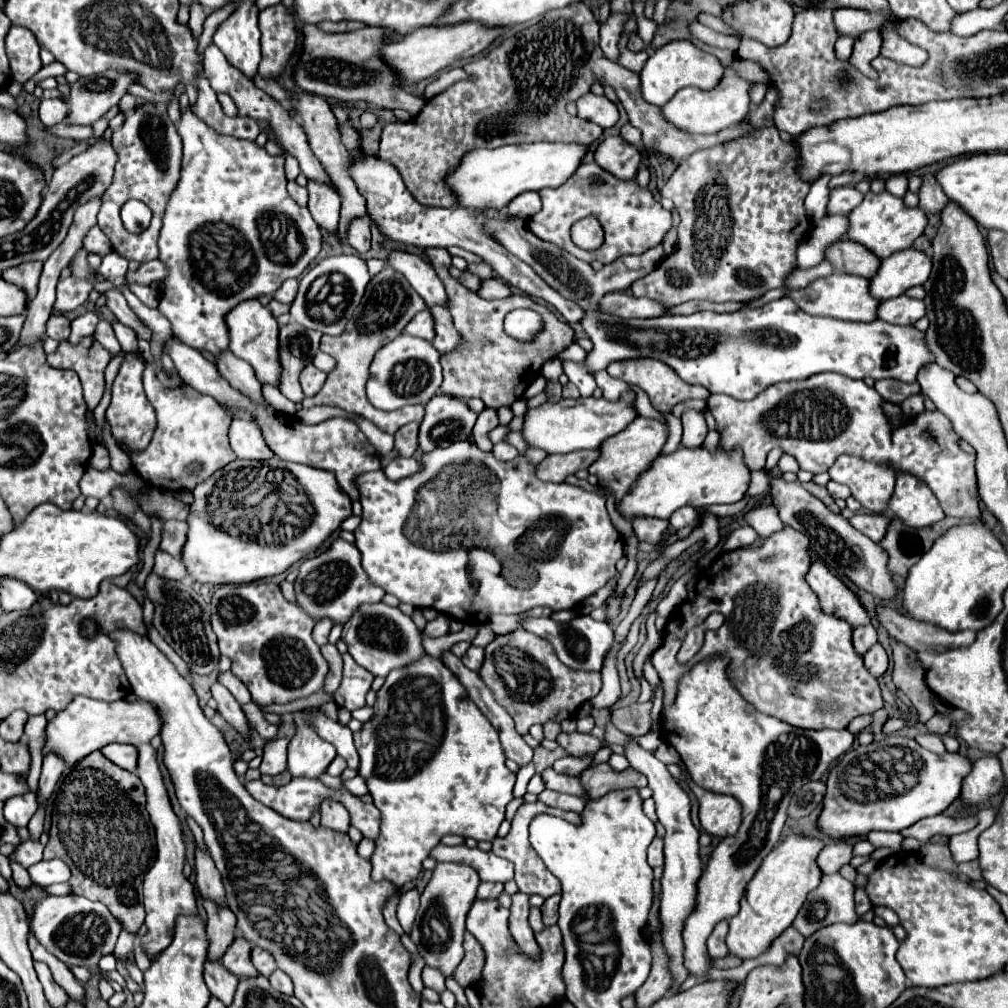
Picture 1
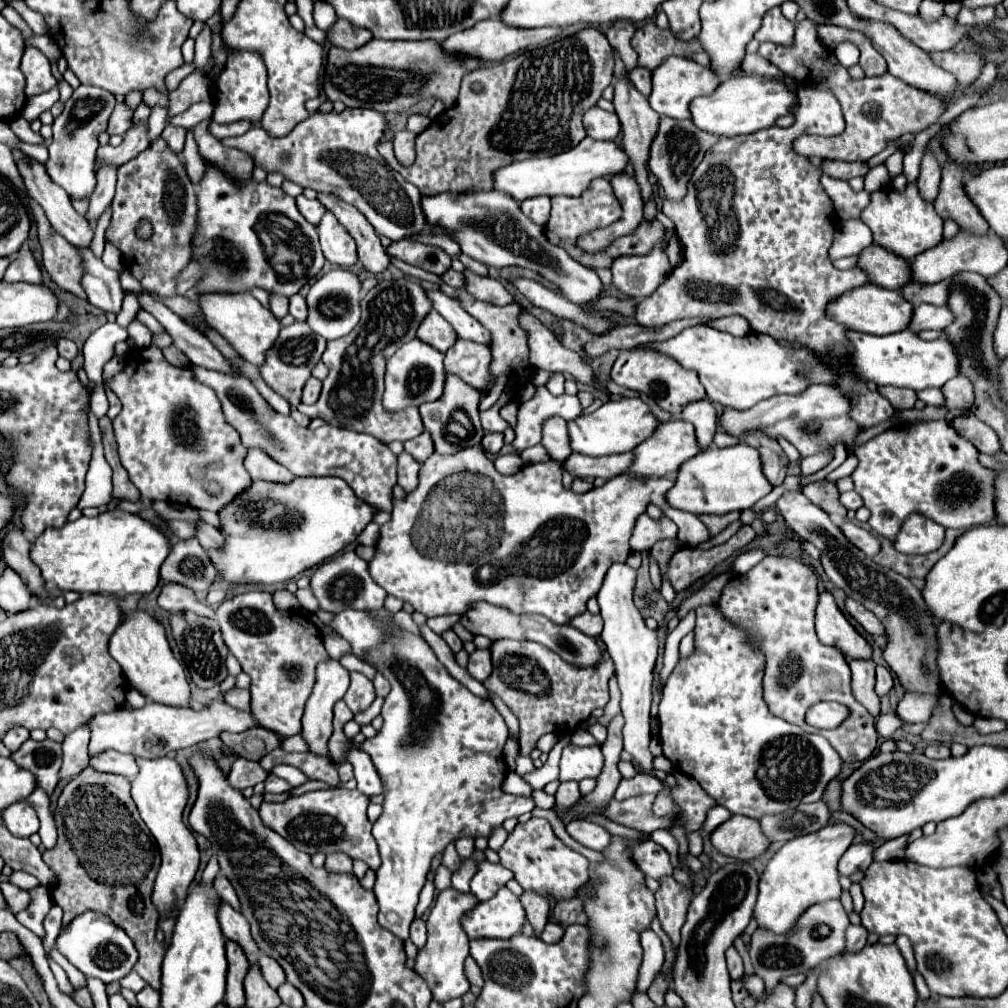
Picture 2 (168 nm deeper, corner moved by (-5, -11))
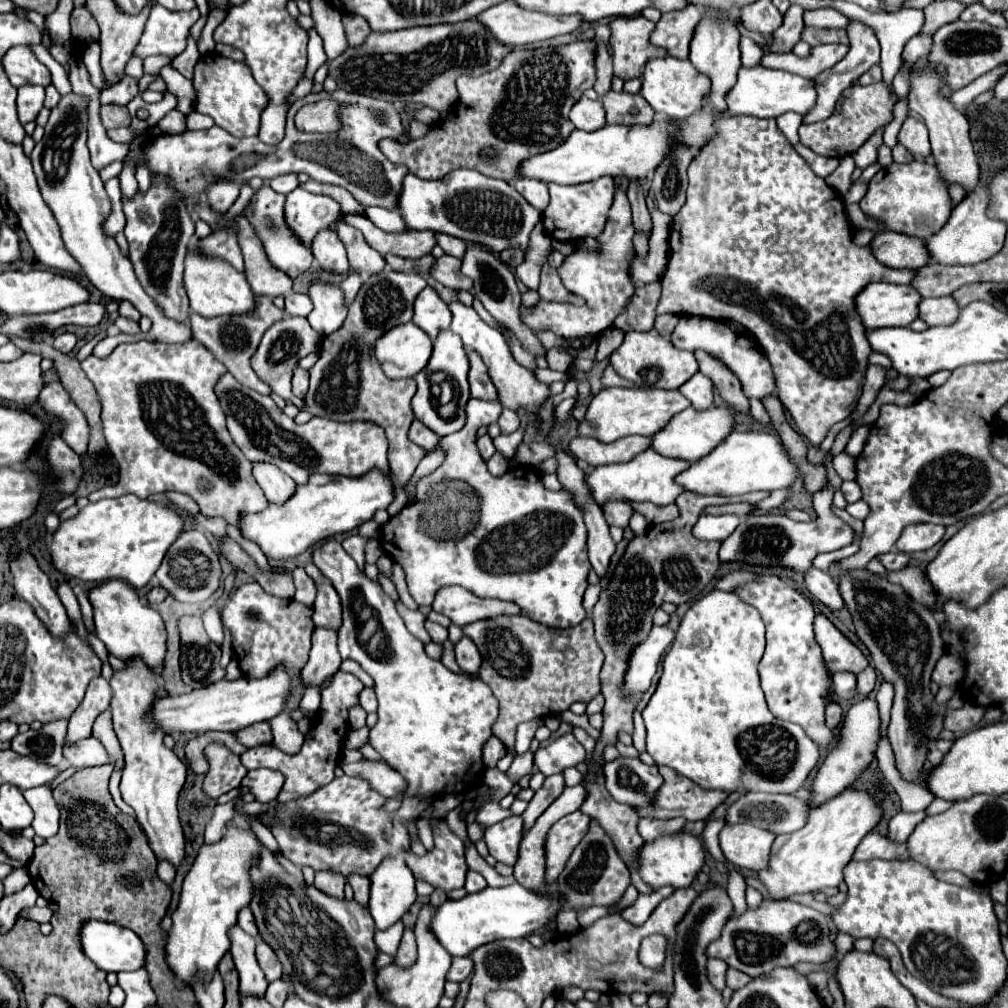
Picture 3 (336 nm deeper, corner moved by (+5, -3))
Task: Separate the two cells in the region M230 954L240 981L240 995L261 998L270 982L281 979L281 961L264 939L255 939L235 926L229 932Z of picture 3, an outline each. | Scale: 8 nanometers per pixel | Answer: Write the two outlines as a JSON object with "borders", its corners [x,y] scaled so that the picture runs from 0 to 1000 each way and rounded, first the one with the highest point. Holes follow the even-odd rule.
{"borders":[[[[233,919],[227,925],[228,946],[238,973],[238,987],[259,990],[263,988],[267,974],[254,950],[254,932]]],[[[254,932],[254,950],[267,975],[280,970],[279,953],[262,932]]]]}

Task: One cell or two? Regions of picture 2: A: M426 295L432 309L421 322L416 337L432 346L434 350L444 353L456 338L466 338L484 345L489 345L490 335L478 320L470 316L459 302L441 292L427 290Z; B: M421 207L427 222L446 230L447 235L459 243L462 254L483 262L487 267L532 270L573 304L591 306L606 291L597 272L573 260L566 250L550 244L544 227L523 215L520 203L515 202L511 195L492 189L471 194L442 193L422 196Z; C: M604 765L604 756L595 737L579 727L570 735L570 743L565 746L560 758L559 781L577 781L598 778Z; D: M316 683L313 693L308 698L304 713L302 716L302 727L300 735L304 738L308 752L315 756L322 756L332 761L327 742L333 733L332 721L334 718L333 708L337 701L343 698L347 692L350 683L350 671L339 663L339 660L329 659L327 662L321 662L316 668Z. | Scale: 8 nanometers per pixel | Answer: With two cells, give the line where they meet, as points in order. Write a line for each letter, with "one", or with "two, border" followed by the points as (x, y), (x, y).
A: two, border (432, 309), (448, 323), (458, 336)
B: one
C: two, border (570, 743), (577, 745), (597, 744)
D: one

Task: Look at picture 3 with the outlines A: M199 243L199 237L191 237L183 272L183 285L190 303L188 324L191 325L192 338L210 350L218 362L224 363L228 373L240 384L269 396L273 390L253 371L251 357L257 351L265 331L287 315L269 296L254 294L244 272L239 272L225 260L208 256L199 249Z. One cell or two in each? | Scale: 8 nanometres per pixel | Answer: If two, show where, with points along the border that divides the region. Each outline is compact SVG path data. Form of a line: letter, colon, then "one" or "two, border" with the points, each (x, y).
A: two, border (256, 295), (255, 307), (250, 312), (215, 317), (204, 317), (195, 312), (190, 313)

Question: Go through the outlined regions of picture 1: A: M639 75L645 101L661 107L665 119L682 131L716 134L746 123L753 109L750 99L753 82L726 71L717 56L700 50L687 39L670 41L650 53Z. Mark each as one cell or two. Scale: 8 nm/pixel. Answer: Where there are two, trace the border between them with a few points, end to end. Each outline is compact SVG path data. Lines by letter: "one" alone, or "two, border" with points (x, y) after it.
A: two, border (726, 71), (716, 84), (708, 89), (693, 85), (685, 86), (661, 108)

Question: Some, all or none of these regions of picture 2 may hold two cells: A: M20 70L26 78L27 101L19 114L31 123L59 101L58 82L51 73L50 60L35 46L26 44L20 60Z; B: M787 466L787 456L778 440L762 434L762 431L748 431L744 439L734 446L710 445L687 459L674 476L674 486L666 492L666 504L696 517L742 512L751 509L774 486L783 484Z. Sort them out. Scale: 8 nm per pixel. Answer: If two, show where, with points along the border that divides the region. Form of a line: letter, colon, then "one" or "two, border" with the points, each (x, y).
A: two, border (56, 87), (53, 86), (47, 91), (27, 97)
B: two, border (743, 441), (746, 441), (758, 451), (761, 471), (773, 486)

